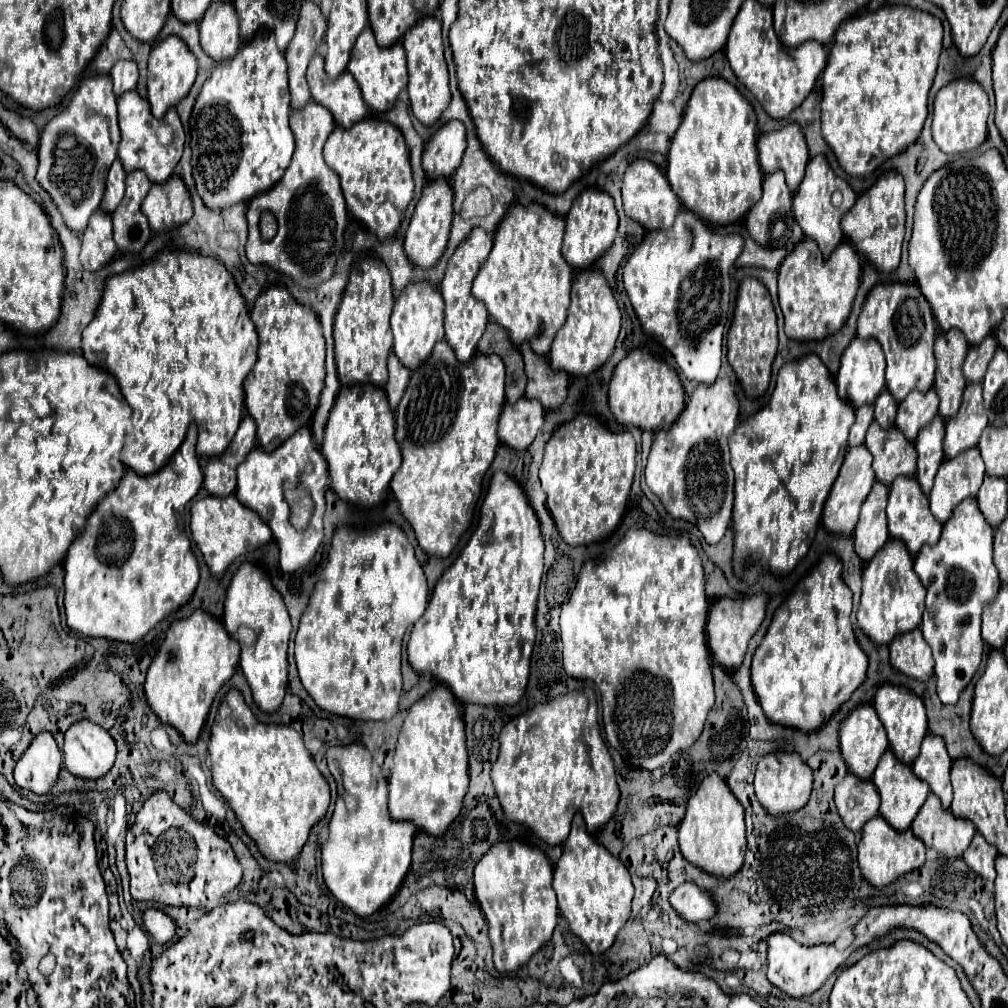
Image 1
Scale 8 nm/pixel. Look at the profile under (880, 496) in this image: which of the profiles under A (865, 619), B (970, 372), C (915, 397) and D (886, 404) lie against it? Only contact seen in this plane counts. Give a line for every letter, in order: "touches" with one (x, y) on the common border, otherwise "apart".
A: touches (878, 552)
B: apart
C: apart
D: apart

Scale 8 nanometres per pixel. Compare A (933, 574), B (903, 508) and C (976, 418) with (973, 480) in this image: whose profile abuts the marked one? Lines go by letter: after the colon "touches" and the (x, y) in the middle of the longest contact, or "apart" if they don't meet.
A: touches (957, 505)
B: touches (932, 512)
C: touches (960, 453)

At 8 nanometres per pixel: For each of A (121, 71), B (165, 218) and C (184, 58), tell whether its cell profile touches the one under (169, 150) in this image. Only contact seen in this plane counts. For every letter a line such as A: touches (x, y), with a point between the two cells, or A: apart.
A: touches (126, 92)
B: touches (164, 181)
C: touches (153, 113)

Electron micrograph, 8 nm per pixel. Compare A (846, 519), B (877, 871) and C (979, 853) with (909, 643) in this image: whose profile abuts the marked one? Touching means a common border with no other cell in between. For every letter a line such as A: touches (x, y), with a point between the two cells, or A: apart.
A: apart
B: apart
C: apart

